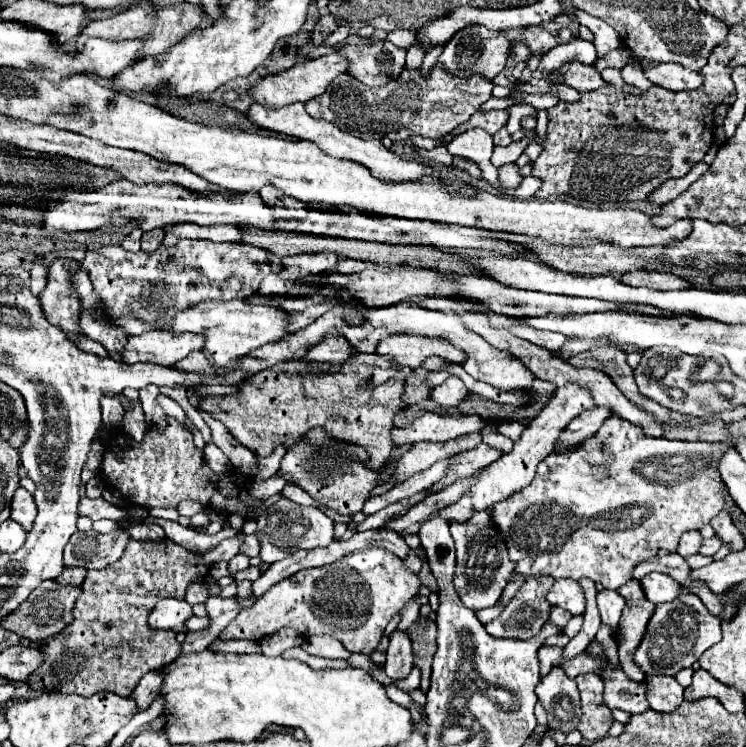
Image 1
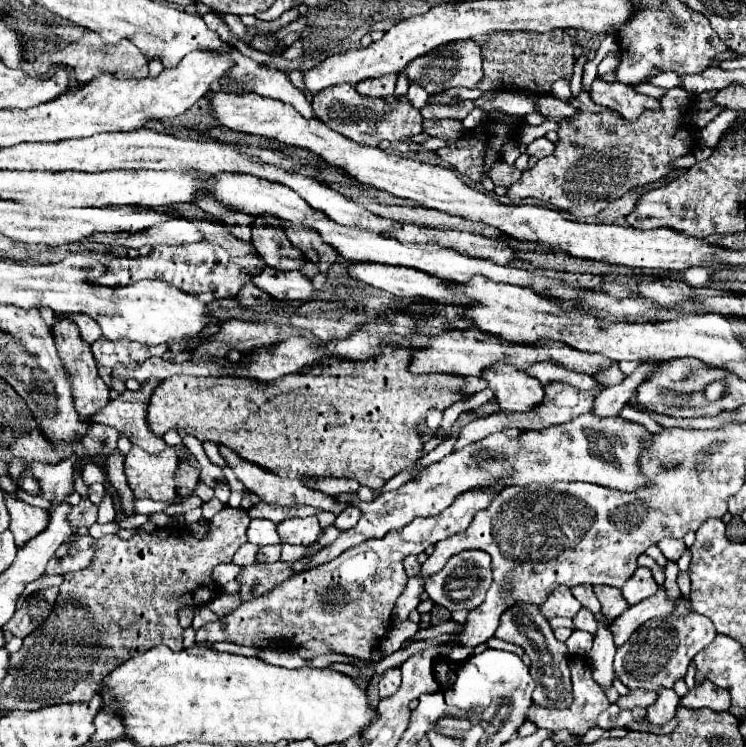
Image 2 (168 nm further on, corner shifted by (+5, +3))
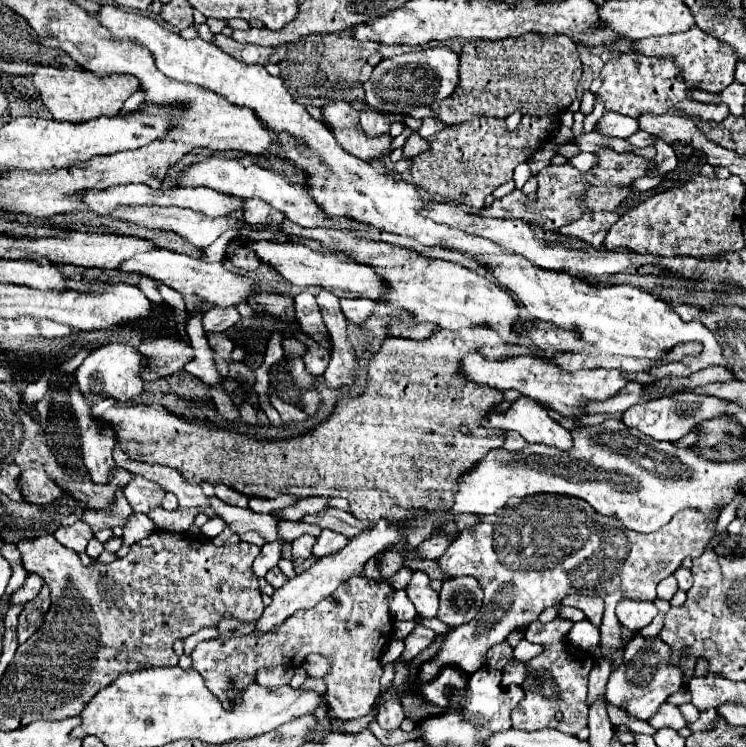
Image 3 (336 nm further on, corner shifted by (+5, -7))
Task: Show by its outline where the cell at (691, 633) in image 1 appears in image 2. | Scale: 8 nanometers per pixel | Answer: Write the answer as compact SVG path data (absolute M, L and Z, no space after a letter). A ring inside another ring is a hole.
M689 611L685 617L673 617L667 615L653 625L645 623L635 629L627 643L617 647L615 655L615 673L627 685L629 689L651 689L657 691L661 687L673 687L673 683L687 673L687 665L691 659L705 649L713 639L717 631L713 629L713 623L709 617Z

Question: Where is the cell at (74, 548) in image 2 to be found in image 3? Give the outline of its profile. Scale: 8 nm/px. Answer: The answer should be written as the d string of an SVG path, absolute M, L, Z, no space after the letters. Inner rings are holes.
M27 575L27 579L25 579L25 583L13 593L13 597L11 597L11 601L9 601L9 605L21 605L21 603L27 603L27 601L31 601L37 593L39 593L39 589L41 589L41 585L43 585L43 579L39 577L39 575Z

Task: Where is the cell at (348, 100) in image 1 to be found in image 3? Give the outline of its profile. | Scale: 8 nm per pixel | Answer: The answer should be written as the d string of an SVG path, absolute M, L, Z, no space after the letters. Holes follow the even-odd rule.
M345 101L327 103L323 107L323 115L329 121L337 143L345 151L353 153L355 157L363 161L371 161L389 153L389 145L393 139L389 135L381 135L373 139L367 137L359 125L359 113L349 103Z

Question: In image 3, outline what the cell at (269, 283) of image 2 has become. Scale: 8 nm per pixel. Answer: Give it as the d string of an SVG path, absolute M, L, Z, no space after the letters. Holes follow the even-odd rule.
M153 249L153 251L147 251L145 255L133 255L133 259L125 259L125 263L121 263L121 267L117 267L117 269L123 273L137 273L137 275L151 277L151 279L179 291L183 297L195 295L195 297L199 297L211 305L219 305L219 307L231 307L231 305L245 303L249 293L255 291L251 277L241 277L237 273L231 273L221 263L205 263L201 259L193 259L193 257L179 255L173 251L165 251L165 249Z

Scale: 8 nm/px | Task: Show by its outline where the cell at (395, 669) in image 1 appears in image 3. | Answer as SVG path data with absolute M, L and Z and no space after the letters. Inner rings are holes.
M389 701L385 703L381 709L379 709L379 715L377 715L377 723L387 729L387 731L395 731L399 729L401 721L405 719L405 713L401 709L401 703L397 701Z

